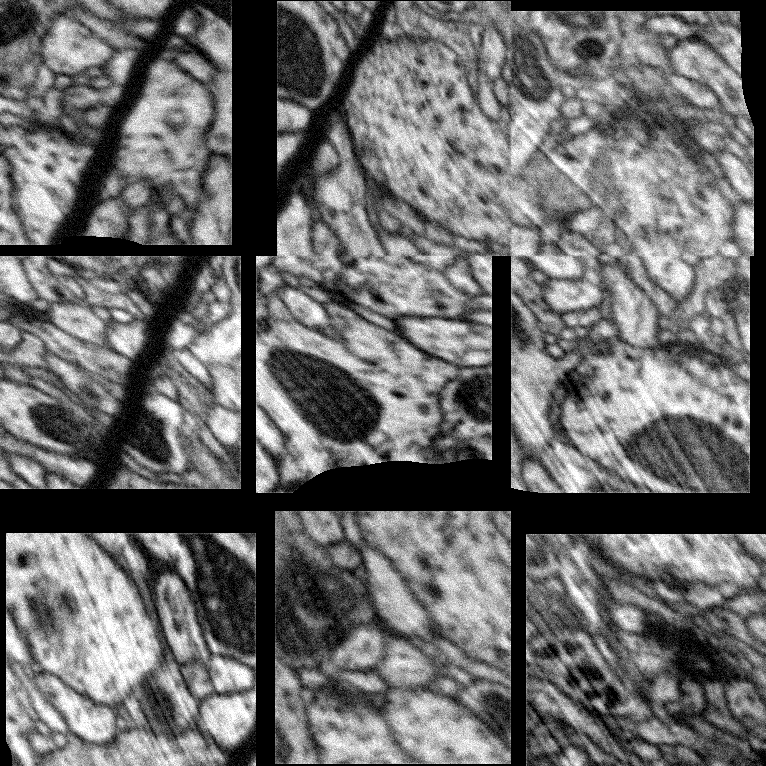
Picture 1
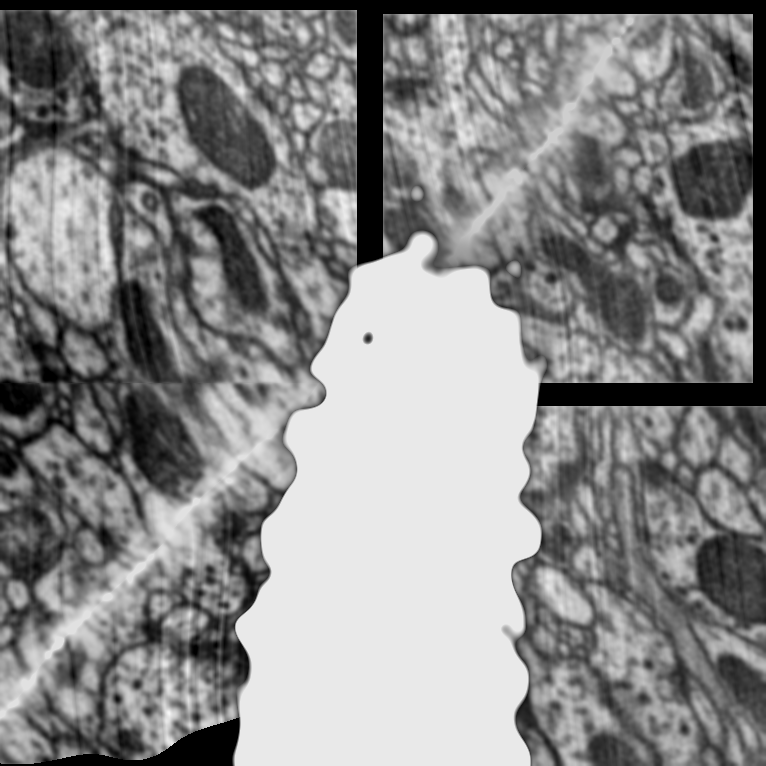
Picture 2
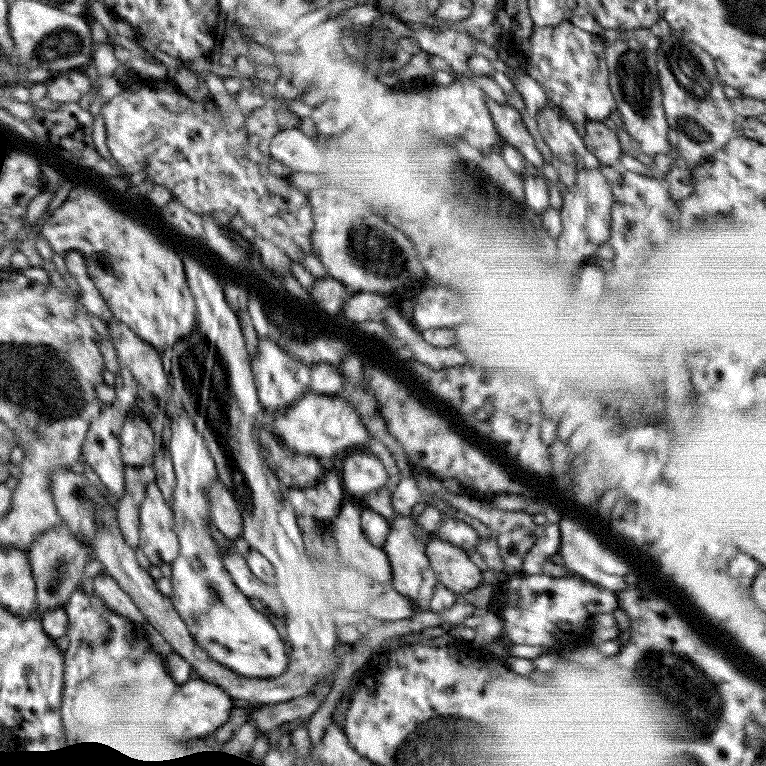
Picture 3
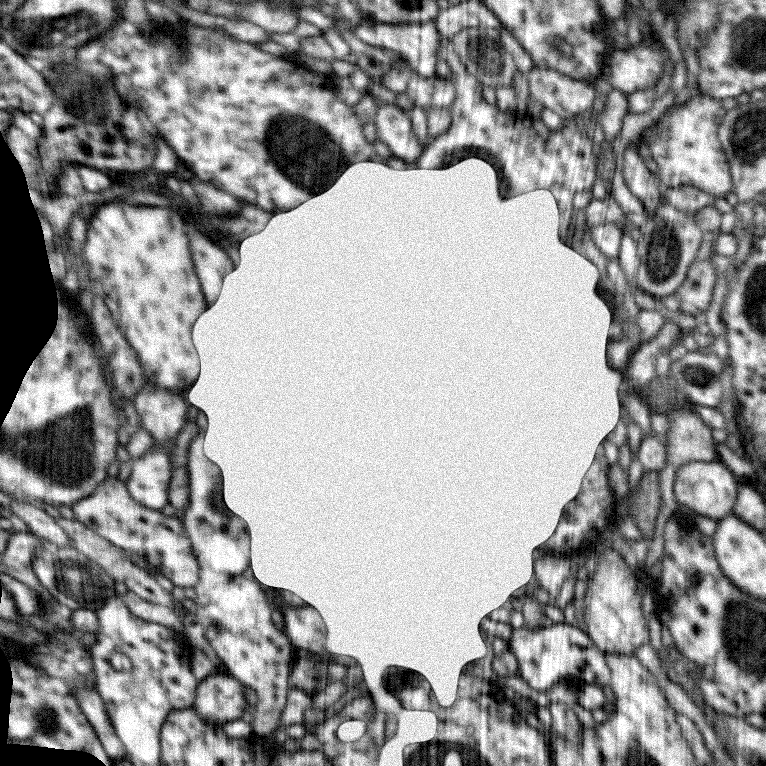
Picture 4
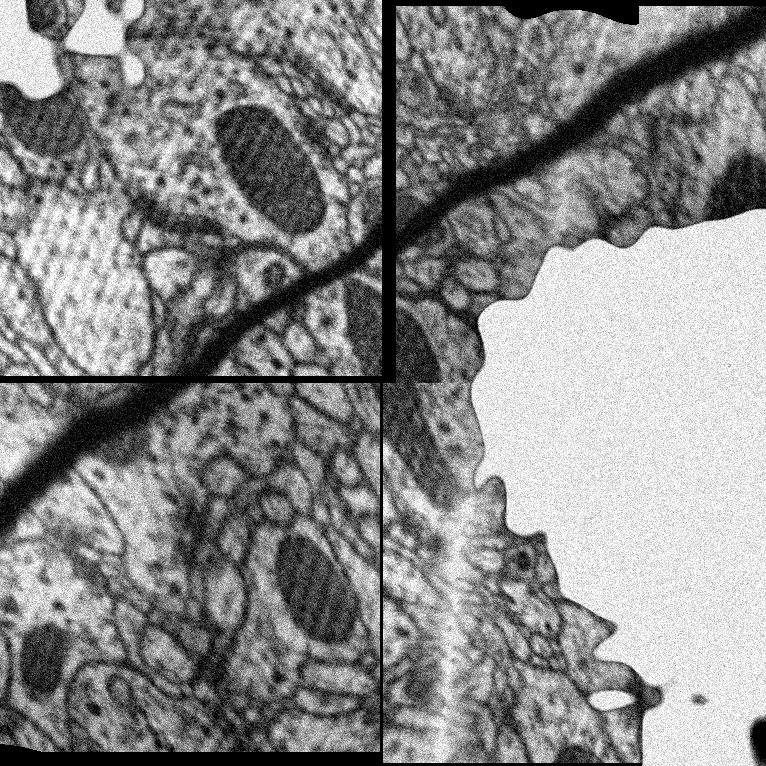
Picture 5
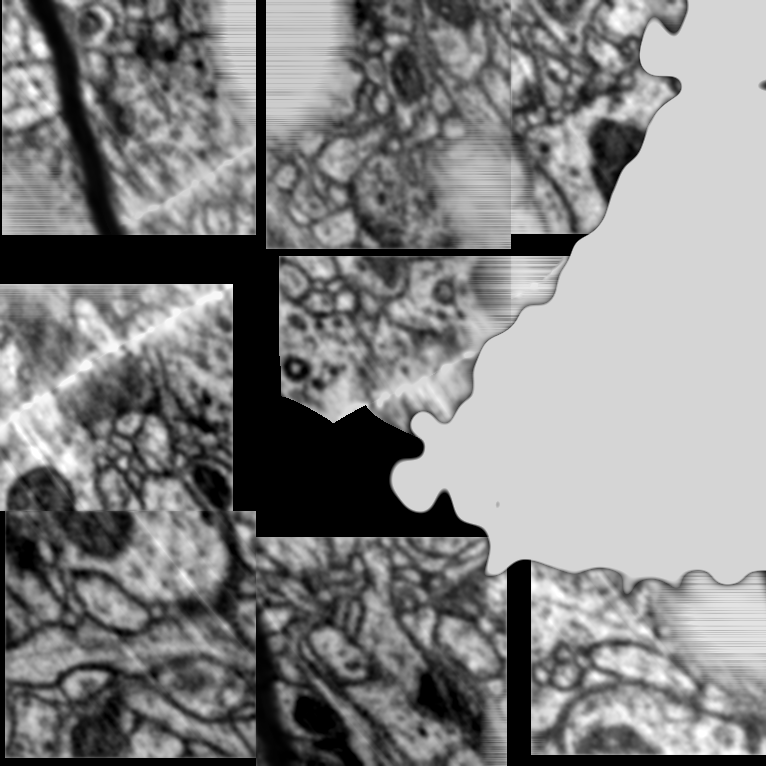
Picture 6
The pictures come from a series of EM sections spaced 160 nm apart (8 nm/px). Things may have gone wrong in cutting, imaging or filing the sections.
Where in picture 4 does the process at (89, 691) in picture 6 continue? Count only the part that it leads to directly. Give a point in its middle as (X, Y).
(149, 481)

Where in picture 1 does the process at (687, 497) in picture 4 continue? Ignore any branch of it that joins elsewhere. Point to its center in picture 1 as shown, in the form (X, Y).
(363, 648)

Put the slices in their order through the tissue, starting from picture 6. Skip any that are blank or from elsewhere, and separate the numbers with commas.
6, 1, 3, 4, 2, 5

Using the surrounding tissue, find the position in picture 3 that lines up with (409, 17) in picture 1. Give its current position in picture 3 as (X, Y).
(464, 349)

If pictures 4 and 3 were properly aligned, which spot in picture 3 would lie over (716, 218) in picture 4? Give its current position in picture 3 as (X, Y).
(625, 150)

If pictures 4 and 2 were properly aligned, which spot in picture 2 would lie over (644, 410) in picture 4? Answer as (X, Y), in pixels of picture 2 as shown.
(602, 341)

